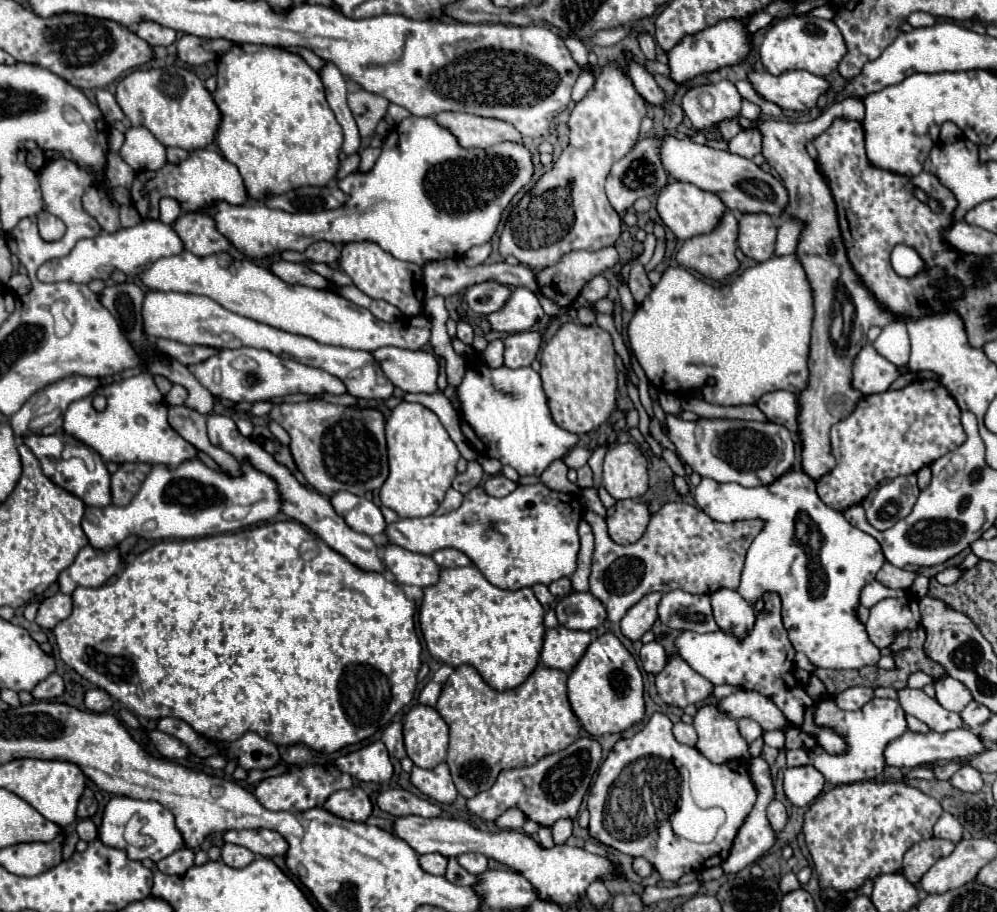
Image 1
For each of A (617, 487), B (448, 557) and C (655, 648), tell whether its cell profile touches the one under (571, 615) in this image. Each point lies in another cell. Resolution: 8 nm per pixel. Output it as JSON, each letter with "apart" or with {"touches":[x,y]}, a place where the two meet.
{"A":"apart","B":"apart","C":"apart"}

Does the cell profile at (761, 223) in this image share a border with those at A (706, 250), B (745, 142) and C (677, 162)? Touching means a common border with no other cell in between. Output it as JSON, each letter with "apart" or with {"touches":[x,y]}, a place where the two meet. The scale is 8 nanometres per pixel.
{"A":{"touches":[737,231]},"B":"apart","C":{"touches":[759,213]}}

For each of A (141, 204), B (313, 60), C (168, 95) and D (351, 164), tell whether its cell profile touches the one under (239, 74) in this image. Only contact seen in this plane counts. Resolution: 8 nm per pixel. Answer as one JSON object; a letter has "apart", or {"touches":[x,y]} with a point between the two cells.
{"A":{"touches":[238,171]},"B":{"touches":[301,58]},"C":{"touches":[220,115]},"D":{"touches":[337,170]}}

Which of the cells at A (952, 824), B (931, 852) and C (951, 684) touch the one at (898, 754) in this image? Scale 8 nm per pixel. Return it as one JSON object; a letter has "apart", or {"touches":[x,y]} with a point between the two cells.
{"A":"apart","B":"apart","C":"apart"}

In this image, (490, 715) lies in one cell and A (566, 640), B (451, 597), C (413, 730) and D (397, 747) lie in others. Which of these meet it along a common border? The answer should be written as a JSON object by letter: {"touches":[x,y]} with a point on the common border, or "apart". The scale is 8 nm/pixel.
{"A":{"touches":[554,668]},"B":{"touches":[490,685]},"C":{"touches":[448,730]},"D":"apart"}

